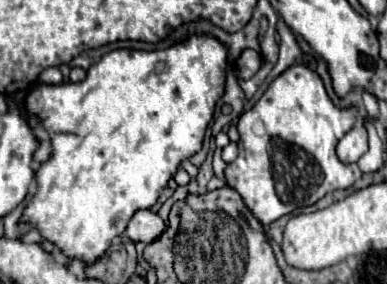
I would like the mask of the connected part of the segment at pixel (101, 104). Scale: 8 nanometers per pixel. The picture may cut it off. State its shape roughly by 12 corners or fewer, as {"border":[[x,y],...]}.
{"border":[[228,48],[112,50],[26,98],[22,222],[98,260],[202,148]]}

